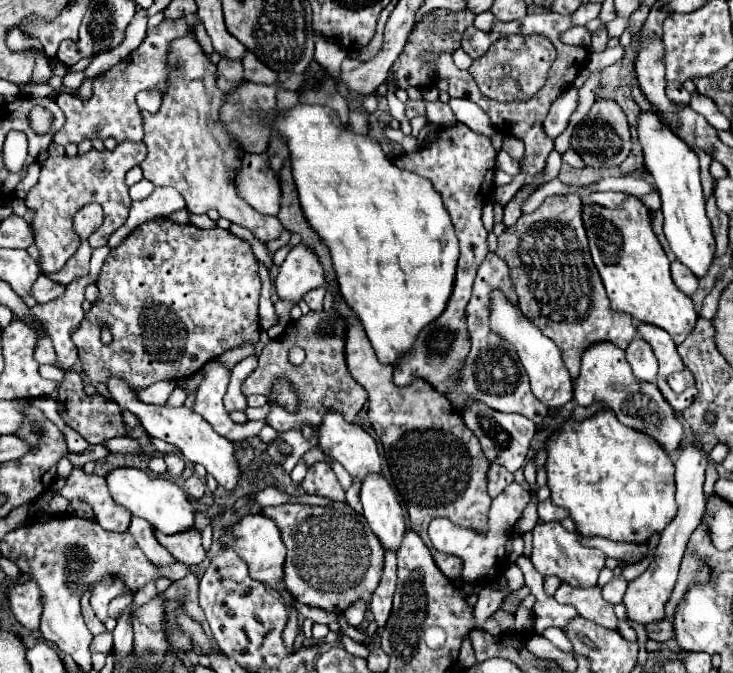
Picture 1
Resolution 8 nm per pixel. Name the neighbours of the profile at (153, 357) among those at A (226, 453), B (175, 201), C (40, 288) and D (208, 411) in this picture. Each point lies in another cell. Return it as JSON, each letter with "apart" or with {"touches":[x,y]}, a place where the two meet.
{"A":{"touches":[122,380]},"B":{"touches":[137,227]},"C":"apart","D":{"touches":[209,360]}}

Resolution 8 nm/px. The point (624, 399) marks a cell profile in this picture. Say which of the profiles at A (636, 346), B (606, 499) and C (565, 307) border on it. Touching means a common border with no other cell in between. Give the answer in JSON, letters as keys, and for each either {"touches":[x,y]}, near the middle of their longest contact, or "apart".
{"A":{"touches":[633,372]},"B":{"touches":[639,431]},"C":{"touches":[589,346]}}

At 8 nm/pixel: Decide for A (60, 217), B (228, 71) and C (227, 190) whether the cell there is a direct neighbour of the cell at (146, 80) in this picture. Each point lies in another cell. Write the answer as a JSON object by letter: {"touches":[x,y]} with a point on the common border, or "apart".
{"A":{"touches":[131,141]},"B":"apart","C":{"touches":[166,58]}}

